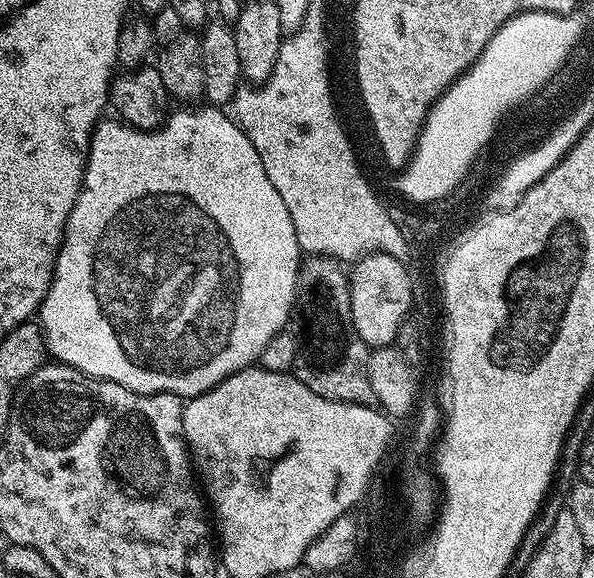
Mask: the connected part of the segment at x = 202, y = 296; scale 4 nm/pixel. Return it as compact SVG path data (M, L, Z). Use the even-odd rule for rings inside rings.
M208 103L202 104L200 107L181 107L178 109L181 109L178 113L173 111L166 116L165 123L161 128L152 131L135 129L132 125L124 124L117 119L98 121L96 129L93 130L93 139L89 142L89 159L85 167L85 177L81 181L81 190L65 224L65 237L61 240L61 250L57 252L57 262L53 268L53 282L49 284L49 294L43 299L39 310L39 324L45 330L48 352L52 356L54 353L57 356L54 358L60 364L70 365L87 375L98 377L104 381L114 381L136 393L176 393L178 397L188 399L198 397L201 393L215 388L220 381L227 380L231 375L238 373L240 369L256 366L260 362L263 347L267 347L267 343L271 343L273 336L282 332L290 324L293 302L297 300L297 270L303 260L303 254L297 242L295 227L291 223L291 215L287 215L287 207L283 203L283 198L279 195L279 191L275 191L271 179L267 179L267 171L263 171L263 159L259 159L259 151L255 151L251 139L247 139L247 135L241 130L241 126L237 124L236 120L224 108L214 107Z

